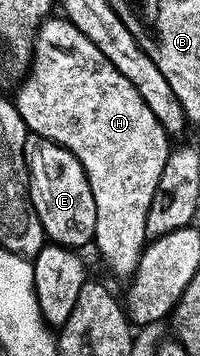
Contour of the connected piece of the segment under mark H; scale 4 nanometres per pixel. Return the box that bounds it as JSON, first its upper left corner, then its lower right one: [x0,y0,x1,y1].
[16,18,172,277]

